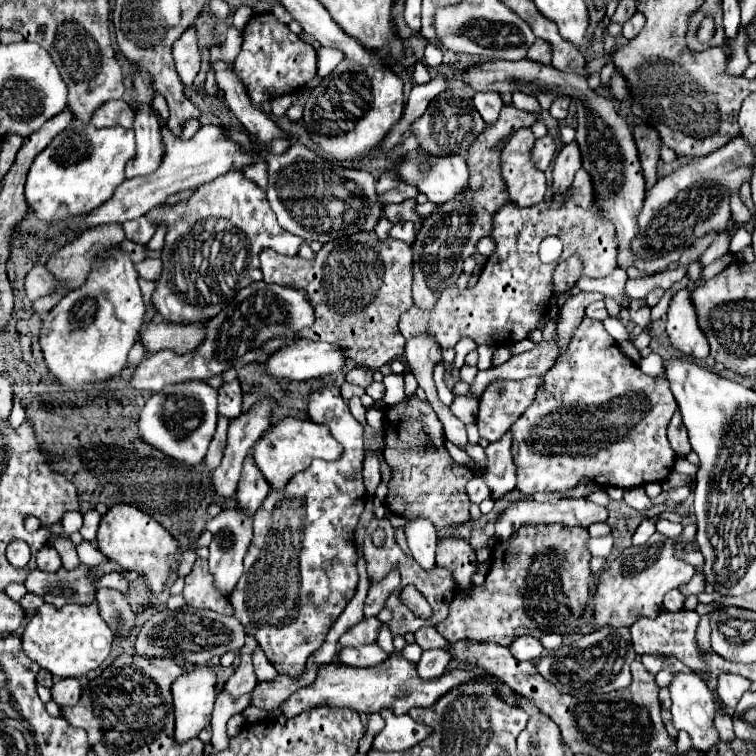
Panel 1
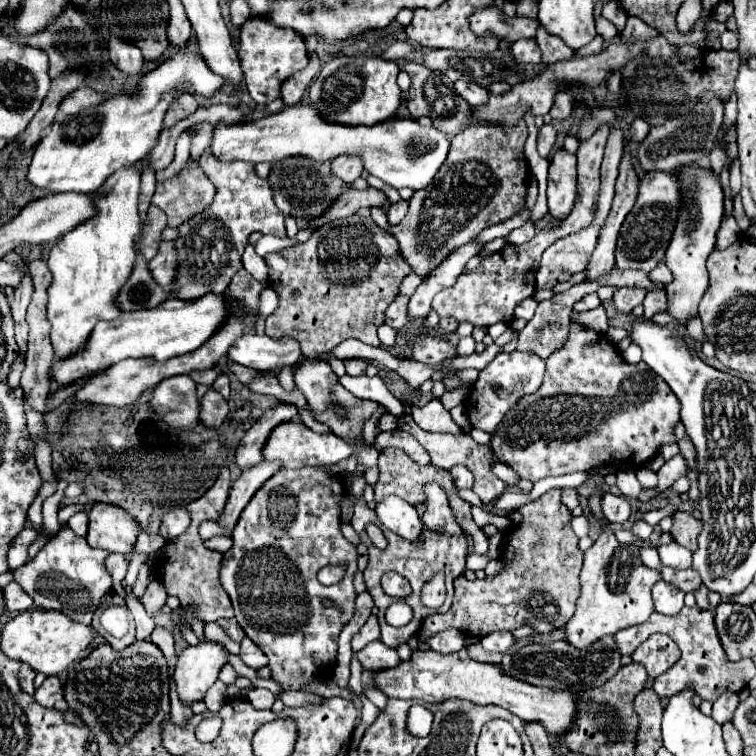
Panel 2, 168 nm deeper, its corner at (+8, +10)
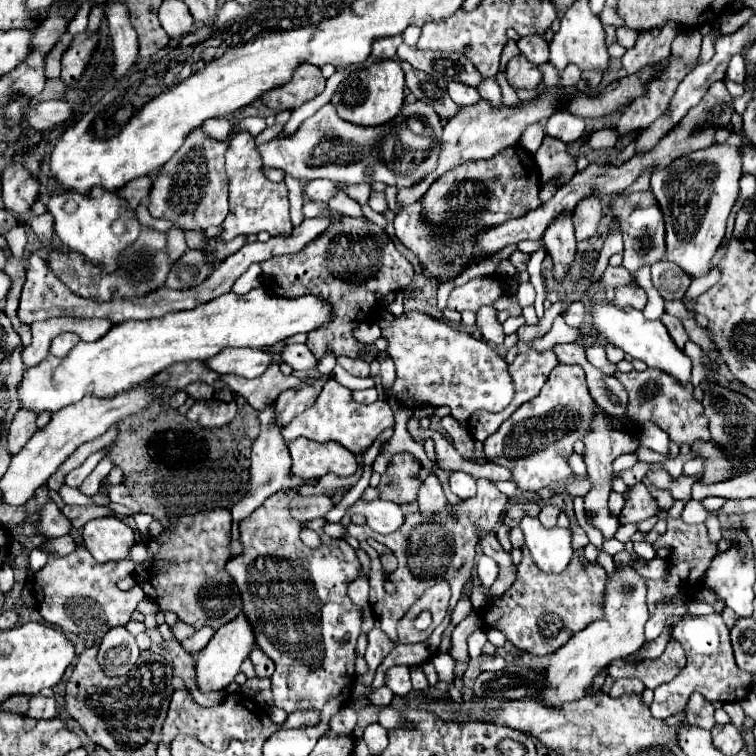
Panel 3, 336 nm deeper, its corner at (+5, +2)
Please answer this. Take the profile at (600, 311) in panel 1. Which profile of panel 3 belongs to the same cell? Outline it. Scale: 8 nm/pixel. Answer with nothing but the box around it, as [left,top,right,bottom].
[565,302,585,328]

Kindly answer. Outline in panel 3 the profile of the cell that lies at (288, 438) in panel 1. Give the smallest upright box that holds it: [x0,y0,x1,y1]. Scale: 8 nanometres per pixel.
[289,438,357,480]

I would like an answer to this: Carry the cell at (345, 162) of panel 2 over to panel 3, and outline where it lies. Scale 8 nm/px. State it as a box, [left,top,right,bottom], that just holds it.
[303,180,337,202]

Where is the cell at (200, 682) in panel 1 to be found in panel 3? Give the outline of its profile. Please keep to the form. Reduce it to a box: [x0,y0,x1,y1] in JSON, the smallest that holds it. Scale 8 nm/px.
[197,612,255,692]

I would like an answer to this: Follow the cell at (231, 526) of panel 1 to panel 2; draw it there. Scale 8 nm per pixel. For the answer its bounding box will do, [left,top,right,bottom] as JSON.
[218,462,280,532]

